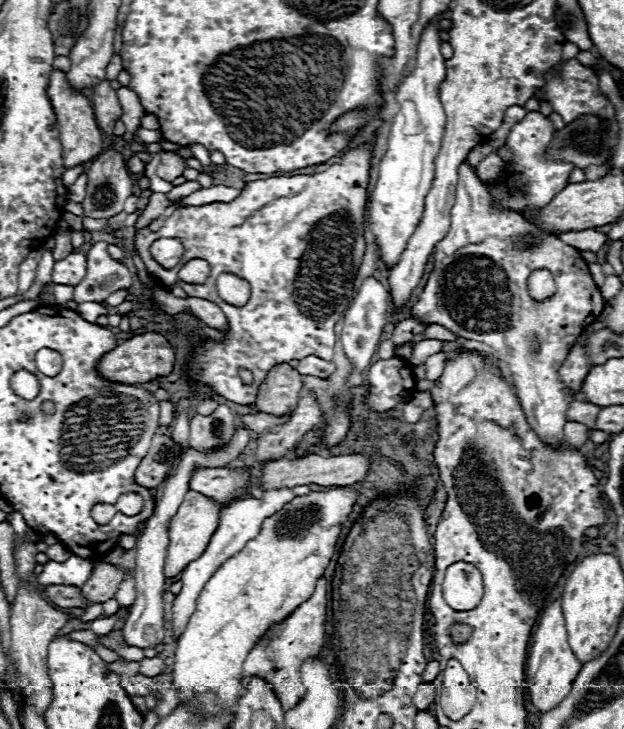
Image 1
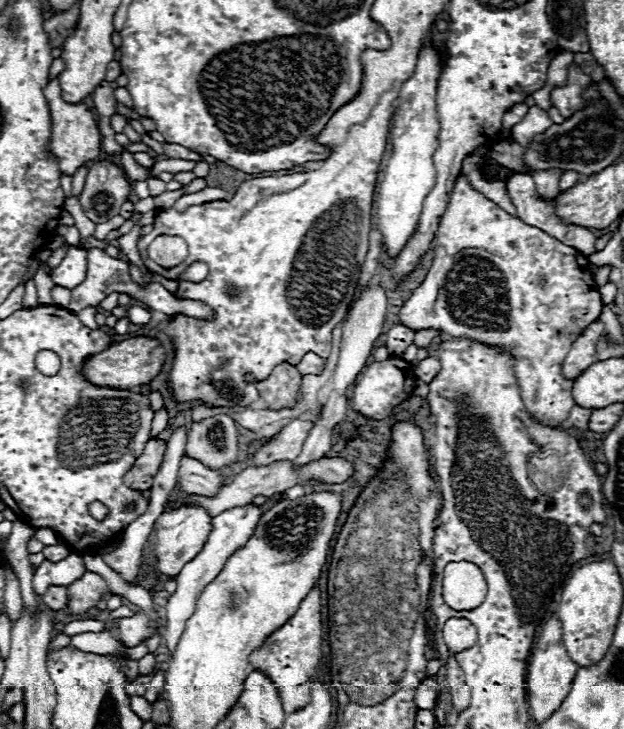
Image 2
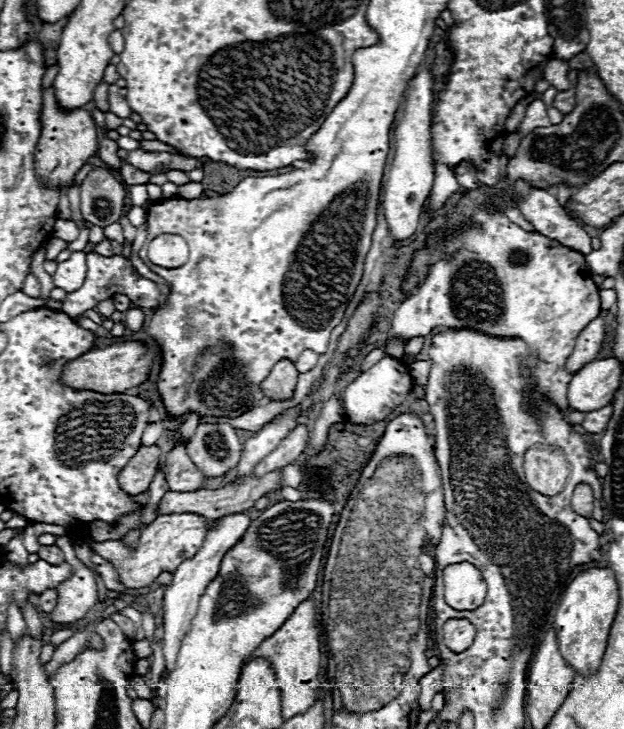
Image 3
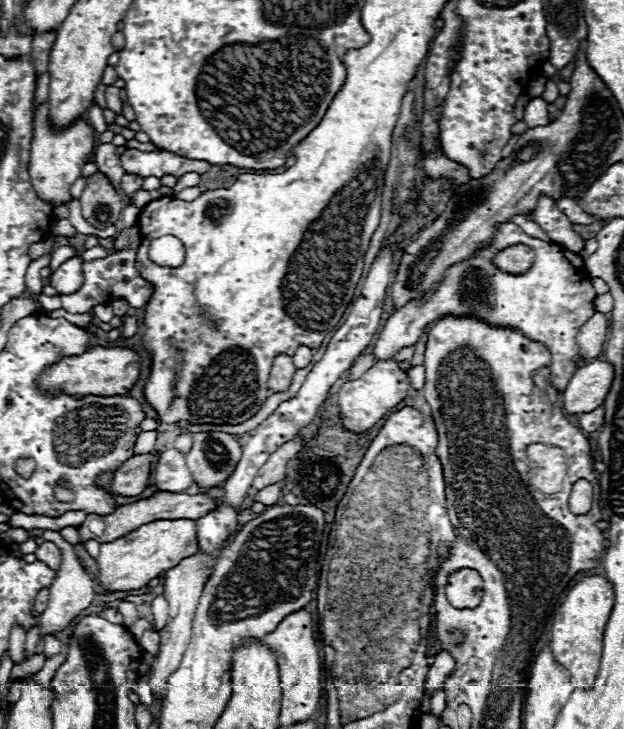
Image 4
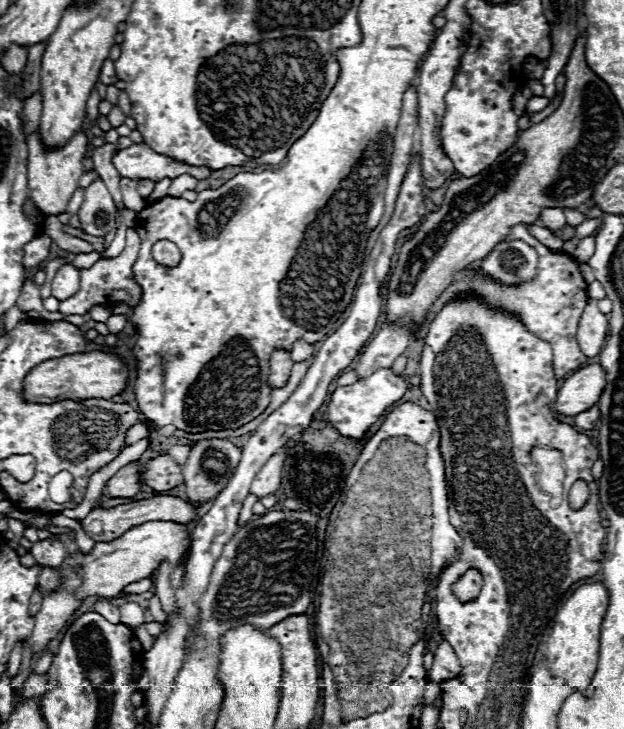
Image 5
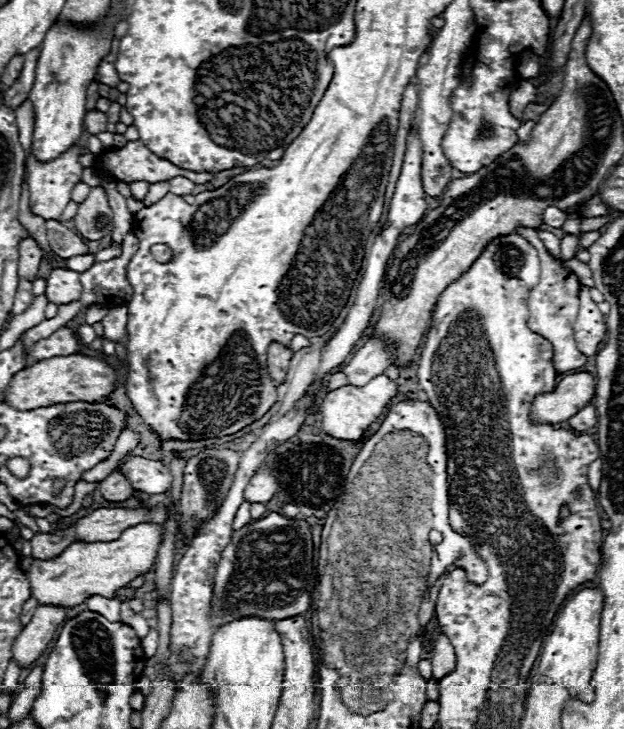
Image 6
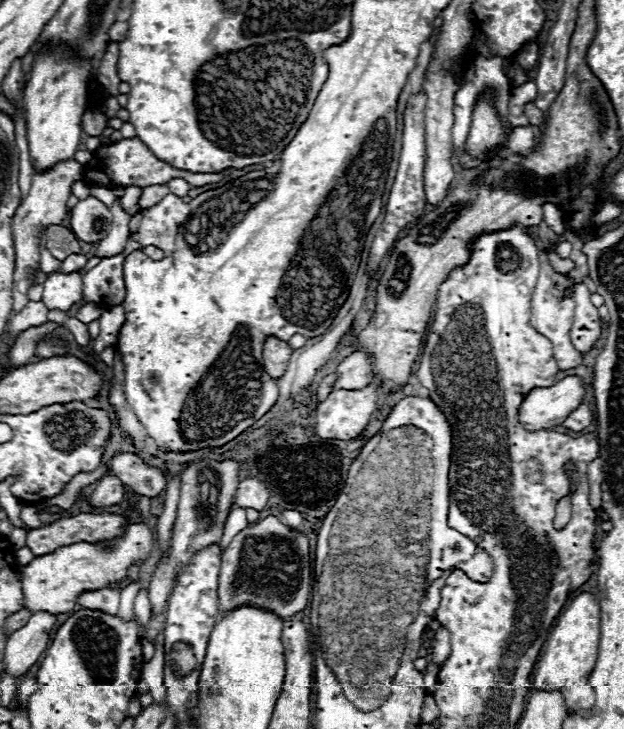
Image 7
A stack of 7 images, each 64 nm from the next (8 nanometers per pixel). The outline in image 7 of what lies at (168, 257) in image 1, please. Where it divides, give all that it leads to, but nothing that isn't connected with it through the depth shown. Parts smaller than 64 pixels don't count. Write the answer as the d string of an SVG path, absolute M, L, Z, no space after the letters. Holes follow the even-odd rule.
M132 238L126 242L126 248L122 254L116 254L112 258L104 258L100 264L90 268L84 276L84 300L86 302L96 302L96 304L106 304L106 306L116 306L122 304L126 298L126 284L124 284L124 260L128 254L134 250L142 250L148 254L152 260L162 260L164 252L156 246L146 246L142 248L138 242Z

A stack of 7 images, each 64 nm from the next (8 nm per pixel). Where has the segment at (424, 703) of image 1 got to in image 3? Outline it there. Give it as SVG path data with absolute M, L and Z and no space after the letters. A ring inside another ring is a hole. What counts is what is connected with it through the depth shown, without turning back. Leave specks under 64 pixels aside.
M442 664L428 672L422 680L420 680L420 696L418 696L418 704L422 710L430 710L432 708L432 696L442 692Z

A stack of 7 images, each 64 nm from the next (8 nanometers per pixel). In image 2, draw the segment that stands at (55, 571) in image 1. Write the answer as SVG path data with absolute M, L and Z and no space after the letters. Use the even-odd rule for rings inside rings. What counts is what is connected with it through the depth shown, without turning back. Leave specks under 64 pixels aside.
M70 554L62 562L44 560L34 572L34 592L44 594L48 586L70 586L72 582L82 578L84 572L84 558L78 554Z

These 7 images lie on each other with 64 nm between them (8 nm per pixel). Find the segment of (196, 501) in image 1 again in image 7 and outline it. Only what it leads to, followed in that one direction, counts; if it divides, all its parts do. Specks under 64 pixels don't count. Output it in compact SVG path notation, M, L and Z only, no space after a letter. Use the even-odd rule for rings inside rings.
M138 522L128 526L126 534L112 548L106 548L102 544L78 542L58 548L52 554L36 556L30 564L20 566L18 570L24 590L24 606L28 606L32 614L38 610L46 610L50 614L70 612L78 604L78 594L86 590L108 588L112 584L128 580L128 568L134 562L144 562L150 556L152 546L154 546L154 532L146 524Z

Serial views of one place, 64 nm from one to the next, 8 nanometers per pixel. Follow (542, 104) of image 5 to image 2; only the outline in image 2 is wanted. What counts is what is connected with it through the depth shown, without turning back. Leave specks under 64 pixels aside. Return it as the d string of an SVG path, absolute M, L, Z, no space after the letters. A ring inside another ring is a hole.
M532 106L528 110L528 114L512 128L510 138L514 142L518 142L524 150L528 150L532 138L546 132L550 126L552 126L552 120L548 118L548 114L544 110L540 110L538 106Z

